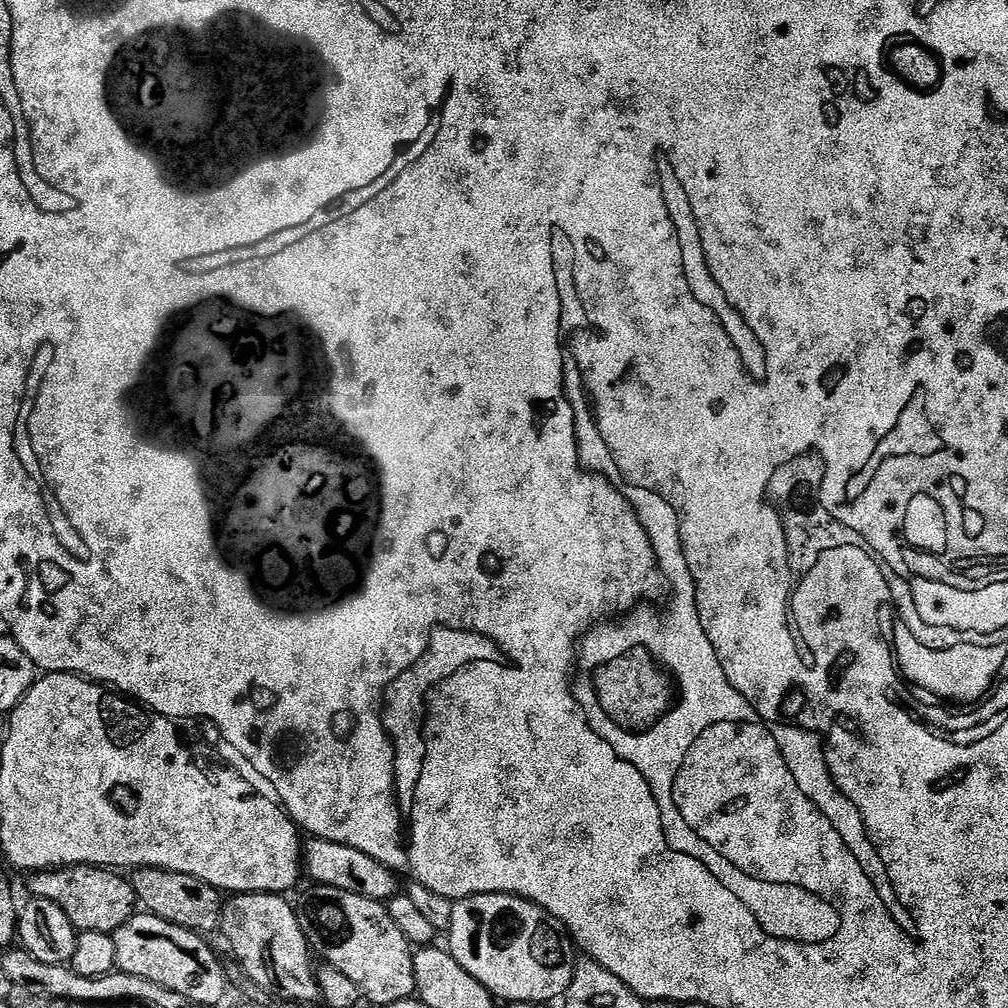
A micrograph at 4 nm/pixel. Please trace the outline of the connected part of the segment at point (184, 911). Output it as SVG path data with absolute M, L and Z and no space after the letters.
M138 868L131 873L130 879L134 886L134 894L138 901L139 907L149 916L157 916L174 926L182 926L191 932L209 934L216 932L220 927L220 915L224 909L224 900L219 888L210 886L190 874L181 872L172 872L169 868Z

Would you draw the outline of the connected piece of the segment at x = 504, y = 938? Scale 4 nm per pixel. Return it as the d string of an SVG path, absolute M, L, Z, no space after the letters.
M478 894L477 896L468 896L465 900L455 901L451 905L452 921L448 924L448 944L447 951L462 966L462 970L466 970L466 974L470 974L474 978L478 978L478 982L482 982L482 986L486 986L486 990L492 993L497 1001L503 1002L542 1002L547 1005L550 1000L565 995L572 981L572 970L574 967L574 945L568 931L555 920L550 913L542 910L534 902L524 900L520 896L511 896L510 894Z

